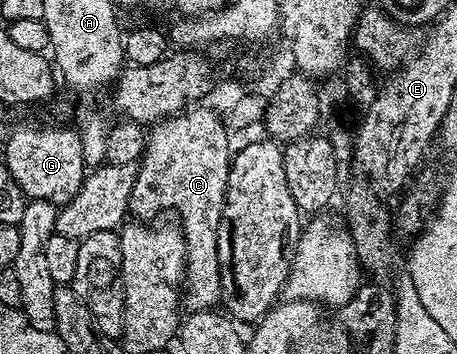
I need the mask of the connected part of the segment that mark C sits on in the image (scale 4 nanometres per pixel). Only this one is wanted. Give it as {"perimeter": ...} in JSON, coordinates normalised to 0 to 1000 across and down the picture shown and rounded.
{"perimeter":[[[444,302],[372,333],[383,362],[374,376],[374,410],[324,407],[282,582],[284,610],[313,630],[337,627],[337,613],[372,590],[392,610],[387,636],[409,712],[396,862],[409,884],[468,876],[488,839],[492,749],[479,740],[479,636],[484,647],[492,624],[488,588],[497,582],[497,520],[510,441],[510,412],[497,390],[499,356],[490,345],[488,356],[462,311],[435,305]]]}

